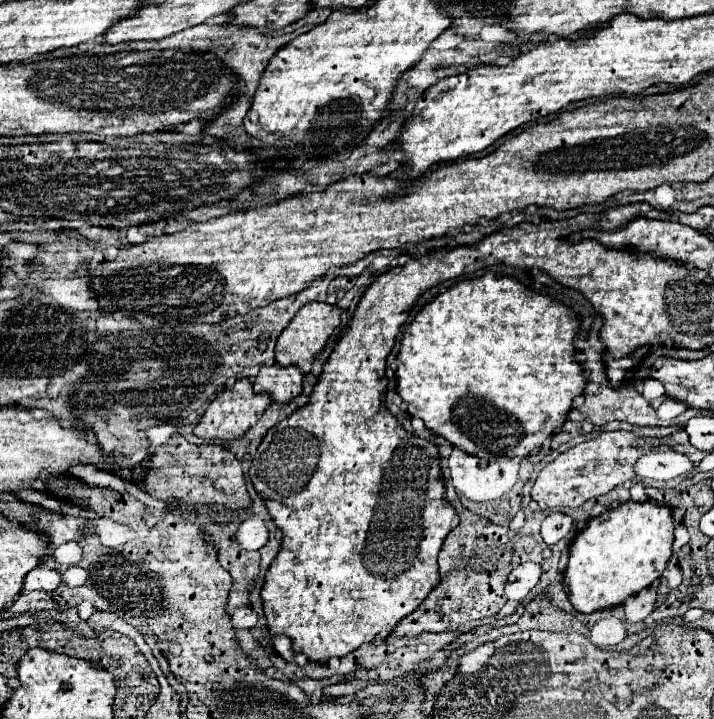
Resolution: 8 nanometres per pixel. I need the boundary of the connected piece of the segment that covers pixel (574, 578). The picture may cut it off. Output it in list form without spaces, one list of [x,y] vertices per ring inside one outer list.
[[[626,501],[590,519],[588,527],[578,533],[570,547],[570,561],[564,571],[564,585],[568,589],[570,603],[578,613],[594,613],[600,609],[608,609],[612,605],[622,605],[622,601],[640,593],[656,579],[660,579],[672,557],[672,543],[674,543],[674,517],[668,507],[658,505],[654,501],[644,503]]]

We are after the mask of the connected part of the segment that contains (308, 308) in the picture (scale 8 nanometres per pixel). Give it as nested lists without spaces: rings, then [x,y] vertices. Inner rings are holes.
[[[308,303],[296,313],[296,317],[290,321],[290,325],[282,331],[282,335],[276,341],[276,363],[280,367],[296,365],[302,373],[310,373],[312,363],[316,355],[324,349],[328,337],[334,333],[334,329],[340,325],[340,309],[336,305],[328,303]]]

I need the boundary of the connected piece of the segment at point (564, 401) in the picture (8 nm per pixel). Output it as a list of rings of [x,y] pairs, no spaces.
[[[486,273],[476,279],[460,281],[460,283],[452,285],[446,293],[438,295],[432,303],[428,303],[404,331],[404,337],[400,343],[400,353],[398,353],[400,365],[396,369],[398,395],[404,399],[410,417],[420,417],[430,431],[434,431],[436,435],[442,435],[454,447],[458,447],[466,453],[472,453],[472,455],[484,457],[484,459],[528,457],[530,453],[538,451],[542,447],[542,443],[564,425],[568,411],[572,411],[572,407],[574,407],[574,399],[584,393],[586,377],[584,377],[582,365],[576,361],[578,351],[574,347],[574,337],[578,335],[578,331],[580,331],[580,321],[570,307],[566,307],[560,301],[552,301],[546,295],[540,295],[536,291],[530,291],[514,277],[500,277],[494,273]]]

